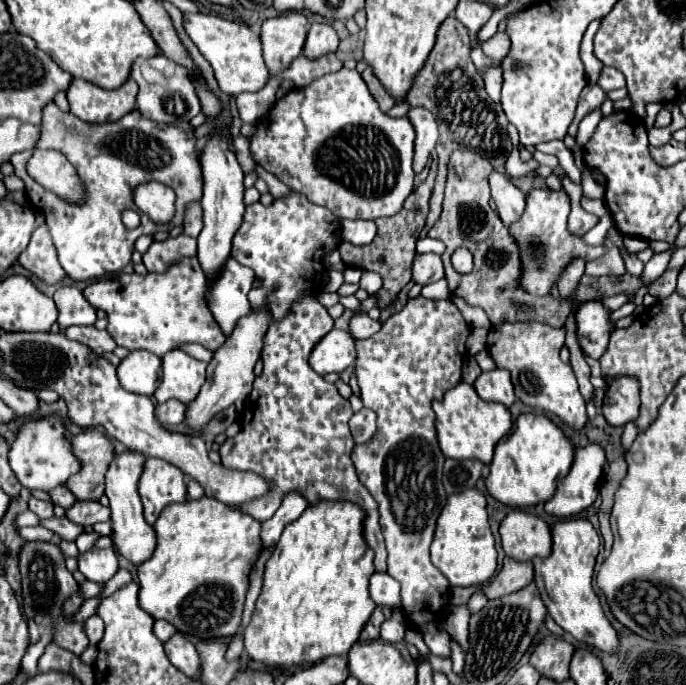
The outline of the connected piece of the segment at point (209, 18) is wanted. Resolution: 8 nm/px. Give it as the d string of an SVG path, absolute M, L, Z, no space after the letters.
M186 13L184 29L190 35L190 39L196 43L200 53L214 67L216 81L226 95L240 95L244 91L252 91L252 93L260 91L270 79L270 71L262 59L260 37L254 35L244 23L236 23L218 15Z

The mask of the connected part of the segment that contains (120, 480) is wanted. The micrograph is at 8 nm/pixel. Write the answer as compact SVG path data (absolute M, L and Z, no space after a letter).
M128 451L116 455L116 459L110 463L106 473L106 497L110 499L110 509L112 509L110 539L116 545L118 553L126 557L134 567L138 567L144 559L150 559L156 547L156 531L144 521L142 503L138 495L138 479L142 465L144 465L144 455L138 455L136 451Z

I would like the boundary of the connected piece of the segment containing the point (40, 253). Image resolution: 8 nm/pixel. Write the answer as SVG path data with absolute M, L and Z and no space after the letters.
M40 225L28 243L28 247L20 253L18 263L28 269L32 275L36 275L40 281L46 285L56 285L62 283L66 277L64 269L58 263L56 257L56 247L52 243L52 237L48 235L48 227Z

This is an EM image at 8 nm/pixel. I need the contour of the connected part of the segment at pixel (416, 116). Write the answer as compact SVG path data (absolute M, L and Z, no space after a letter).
M410 107L408 119L412 121L416 129L416 153L414 153L414 171L420 173L430 155L434 153L436 141L438 141L438 127L434 115L426 107Z

